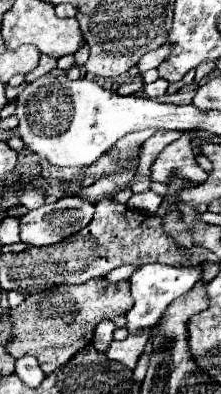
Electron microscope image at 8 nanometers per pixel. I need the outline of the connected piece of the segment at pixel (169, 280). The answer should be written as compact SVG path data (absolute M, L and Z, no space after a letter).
M149 263L139 267L131 277L131 297L135 301L133 309L127 313L127 331L133 335L139 335L141 331L151 329L157 325L165 309L179 297L187 295L193 285L201 279L203 271L199 267L177 267L177 265L163 265L163 263Z

